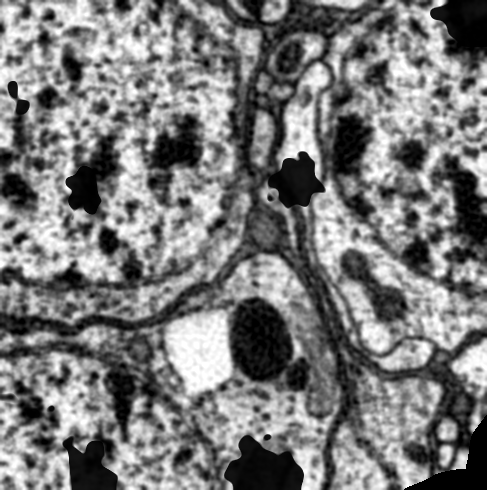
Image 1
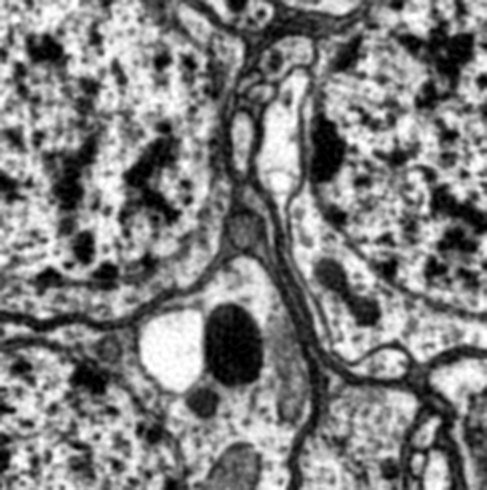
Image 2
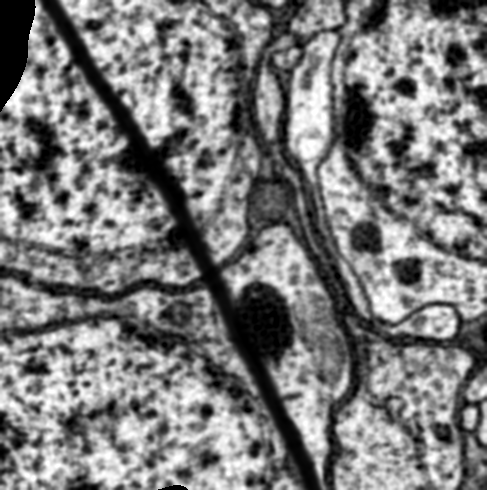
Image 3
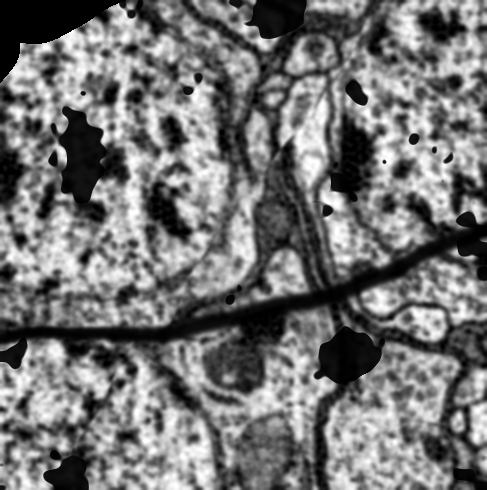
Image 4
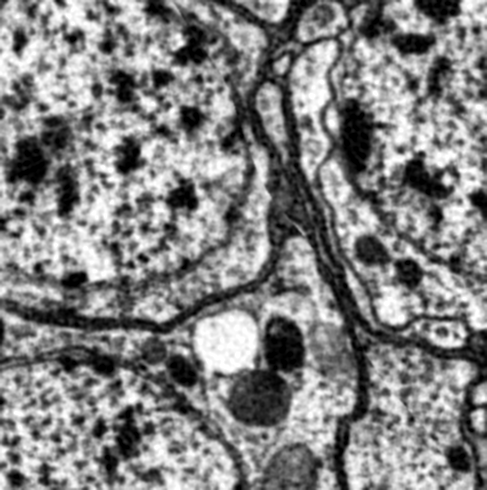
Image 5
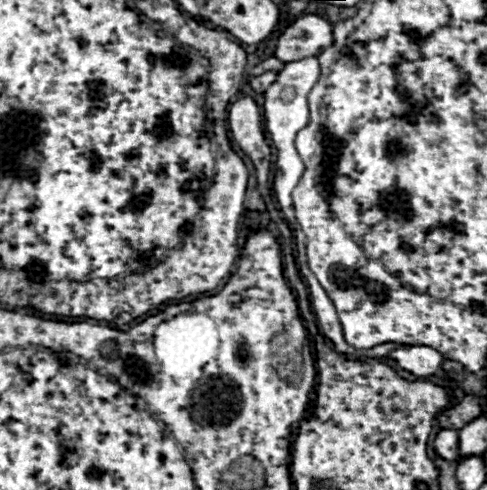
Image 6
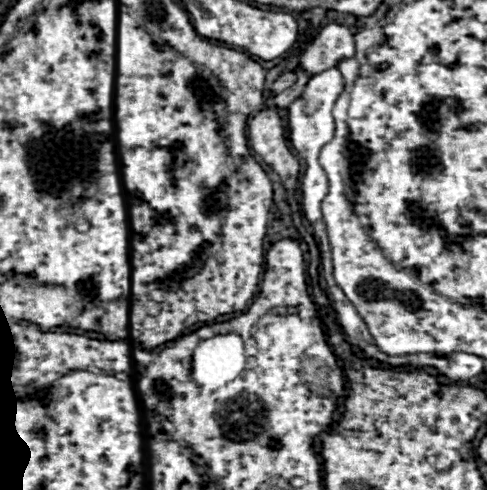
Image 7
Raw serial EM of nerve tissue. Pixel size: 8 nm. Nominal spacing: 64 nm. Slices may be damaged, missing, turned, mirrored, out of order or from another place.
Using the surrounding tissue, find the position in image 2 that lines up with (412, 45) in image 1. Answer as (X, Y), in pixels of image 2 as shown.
(396, 57)

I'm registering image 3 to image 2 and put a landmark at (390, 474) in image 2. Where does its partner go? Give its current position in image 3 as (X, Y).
(440, 435)

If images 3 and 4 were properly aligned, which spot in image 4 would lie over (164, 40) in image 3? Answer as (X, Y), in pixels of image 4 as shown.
(156, 78)

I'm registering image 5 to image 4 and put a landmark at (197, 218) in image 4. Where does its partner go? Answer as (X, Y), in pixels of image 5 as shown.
(218, 204)

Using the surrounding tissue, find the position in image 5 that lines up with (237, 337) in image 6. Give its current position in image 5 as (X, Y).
(278, 332)

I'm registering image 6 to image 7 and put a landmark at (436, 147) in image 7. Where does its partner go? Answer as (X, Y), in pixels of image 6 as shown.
(409, 137)

